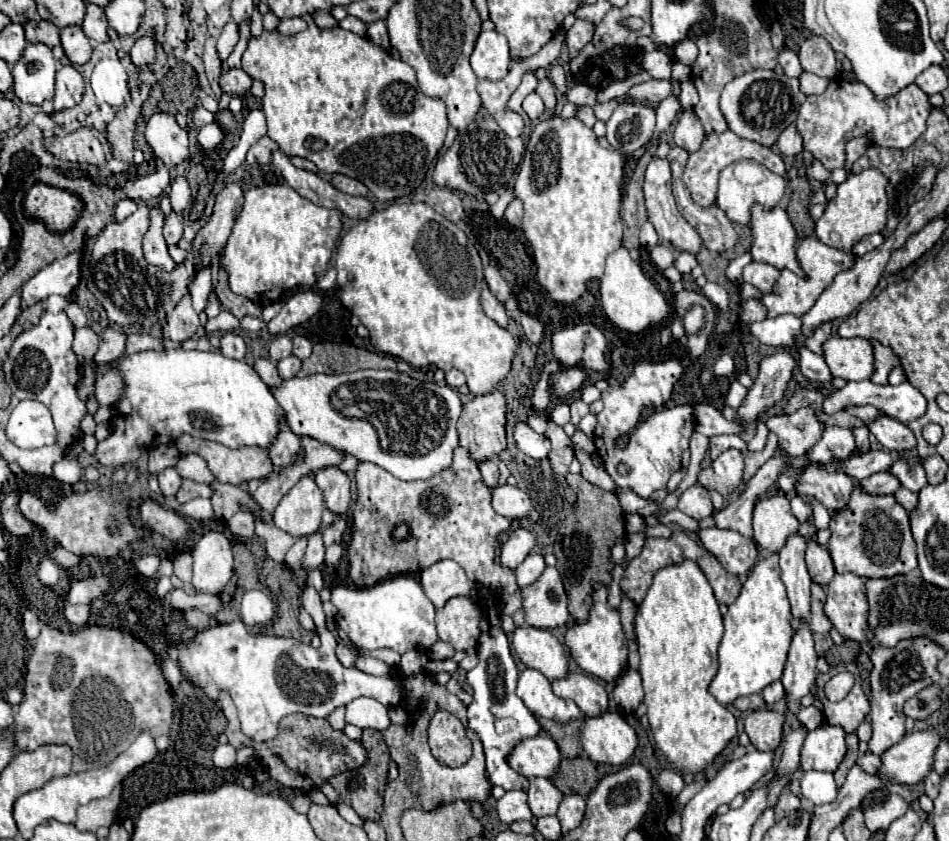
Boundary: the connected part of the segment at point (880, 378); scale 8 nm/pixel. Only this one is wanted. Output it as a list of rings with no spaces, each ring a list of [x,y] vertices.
[[[875,339],[869,340],[874,348],[874,374],[871,377],[871,381],[875,384],[885,385],[887,383],[887,377],[891,373],[891,369],[895,369],[899,365],[899,359],[897,355],[886,347],[875,341]]]

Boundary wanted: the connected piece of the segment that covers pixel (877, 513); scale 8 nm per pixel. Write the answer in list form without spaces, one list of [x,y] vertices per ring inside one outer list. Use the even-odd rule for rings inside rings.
[[[859,487],[851,493],[847,511],[835,513],[831,523],[829,551],[837,573],[853,573],[859,577],[893,577],[911,573],[917,567],[915,541],[909,529],[909,513],[893,495],[869,495]]]

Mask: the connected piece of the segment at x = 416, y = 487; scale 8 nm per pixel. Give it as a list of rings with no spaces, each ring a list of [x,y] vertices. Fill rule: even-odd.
[[[457,447],[453,455],[453,463],[449,469],[441,471],[429,481],[401,481],[395,479],[389,471],[375,467],[375,463],[359,463],[357,467],[357,507],[353,511],[353,539],[349,545],[349,577],[357,587],[369,587],[379,579],[387,579],[391,575],[405,575],[405,573],[419,573],[425,567],[441,561],[451,559],[461,565],[465,575],[473,583],[485,583],[497,589],[499,593],[515,593],[517,581],[511,569],[505,569],[495,563],[495,545],[497,535],[509,529],[511,521],[497,515],[491,507],[491,491],[483,483],[475,459],[465,447]],[[405,523],[409,527],[407,539],[395,539],[393,529]]]

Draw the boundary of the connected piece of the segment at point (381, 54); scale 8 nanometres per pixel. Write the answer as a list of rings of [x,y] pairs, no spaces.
[[[315,23],[293,37],[285,37],[277,29],[263,31],[259,37],[249,39],[241,69],[251,75],[251,79],[263,81],[267,135],[279,143],[287,155],[305,157],[327,175],[343,173],[355,177],[365,183],[379,201],[413,193],[443,147],[445,131],[449,127],[445,103],[423,95],[417,87],[413,69],[401,59],[391,57],[367,37],[341,27],[319,29]]]

